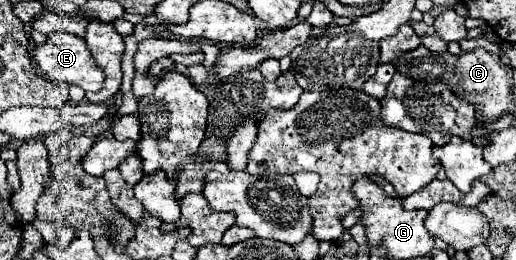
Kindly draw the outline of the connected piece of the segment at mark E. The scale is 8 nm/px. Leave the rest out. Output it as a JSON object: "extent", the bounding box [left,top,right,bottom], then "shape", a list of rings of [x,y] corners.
{"extent":[32,33,104,91],"shape":[[[52,33],[46,39],[46,43],[32,49],[32,59],[42,69],[42,73],[46,73],[56,83],[78,85],[84,91],[98,91],[104,83],[104,73],[88,53],[88,47],[82,37],[68,35],[68,33]]]}

